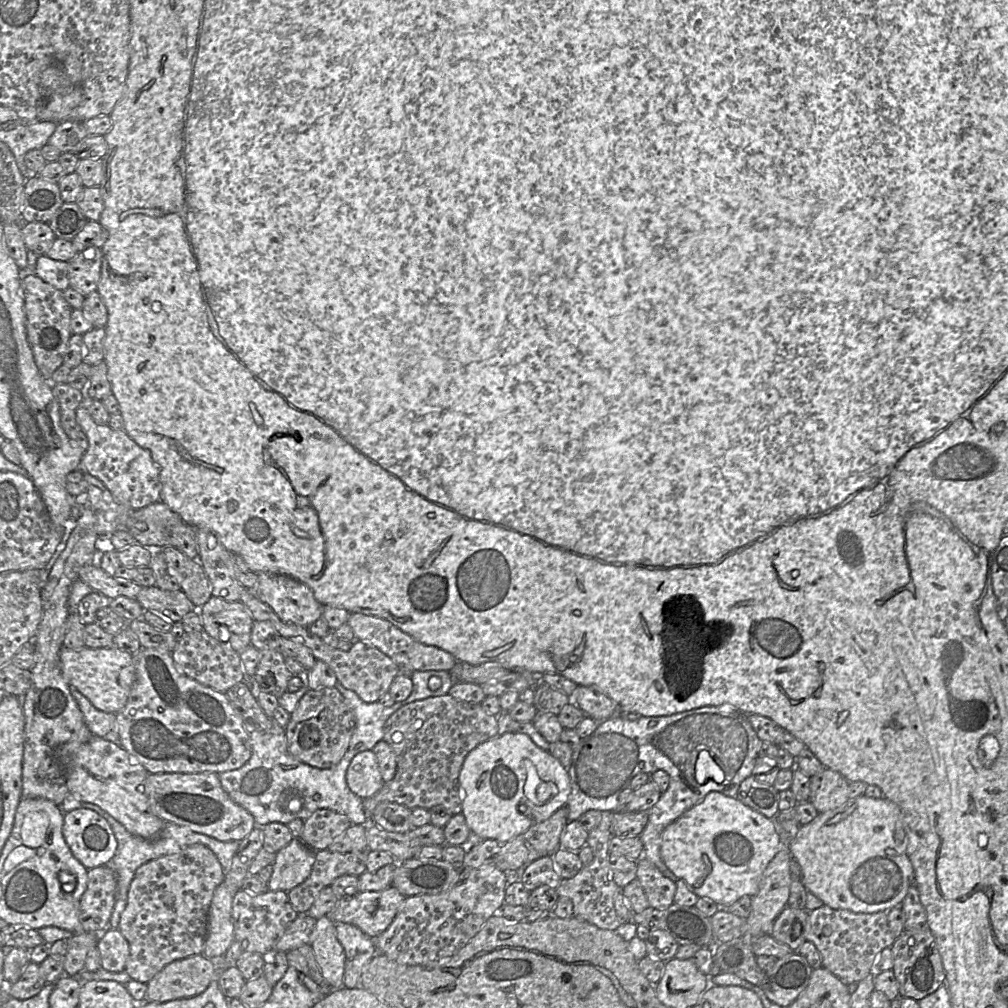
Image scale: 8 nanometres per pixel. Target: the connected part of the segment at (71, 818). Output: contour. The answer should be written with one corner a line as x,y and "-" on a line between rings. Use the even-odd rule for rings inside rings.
88,808
64,813
63,836
73,856
87,869
107,865
116,852
117,840
110,825

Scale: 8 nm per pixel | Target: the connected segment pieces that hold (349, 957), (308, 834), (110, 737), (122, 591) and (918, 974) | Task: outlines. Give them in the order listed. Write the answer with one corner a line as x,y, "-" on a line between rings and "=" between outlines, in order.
336,923
336,936
346,955
343,986
360,987
363,968
378,952
375,939
348,923
=
319,809
304,821
299,839
314,851
327,849
351,824
344,814
330,809
=
71,687
71,694
77,702
91,734
121,746
116,714
98,710
75,688
=
93,564
82,567
78,579
89,585
93,592
98,592
110,599
117,597
134,599
142,589
133,581
109,576
=
928,925
922,928
904,929
891,949
893,971
898,980
899,995
902,997
919,1001
945,984
945,970
942,959

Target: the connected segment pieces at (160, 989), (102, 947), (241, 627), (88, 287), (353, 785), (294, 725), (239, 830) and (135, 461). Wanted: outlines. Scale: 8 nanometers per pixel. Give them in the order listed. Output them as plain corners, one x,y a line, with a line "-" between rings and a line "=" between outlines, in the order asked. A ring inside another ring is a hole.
203,954
173,961
148,983
144,1002
163,1003
199,995
216,975
216,961
=
107,928
100,933
97,948
100,954
101,968
109,972
125,970
130,949
127,940
118,929
=
212,596
206,604
198,608
203,630
219,642
230,645
237,653
242,653
251,645
251,630
254,623
248,608
241,602
228,602
=
89,247
69,262
69,284
84,297
98,290
101,276
102,248
=
372,750
359,752
353,757
346,772
346,783
362,799
373,796
382,788
384,781
=
335,687
309,689
300,699
285,728
290,753
312,767
329,769
346,753
356,718
349,702
=
158,773
148,774
145,789
152,812
165,822
184,826
219,841
240,841
256,827
253,816
236,804
223,790
219,774
=
84,405
78,407
76,414
78,424
88,437
88,449
79,469
99,479
113,497
128,508
141,509
159,502
159,468
151,453
131,439
125,430
114,430
109,425
97,424

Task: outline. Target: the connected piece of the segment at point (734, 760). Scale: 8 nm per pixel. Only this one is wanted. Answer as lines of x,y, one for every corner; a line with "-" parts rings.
729,704
656,717
622,715
619,709
615,716
598,722
596,730
581,739
573,749
568,768
571,782
567,802
568,822
578,820
589,810
623,811
619,795
630,787
632,779
638,773
651,775
657,770
664,770
669,775
669,786
648,810
648,821
639,837
643,843
643,857
676,884
678,878
667,868
660,855
662,832
711,791
735,798
740,783
752,775
761,742
748,715

